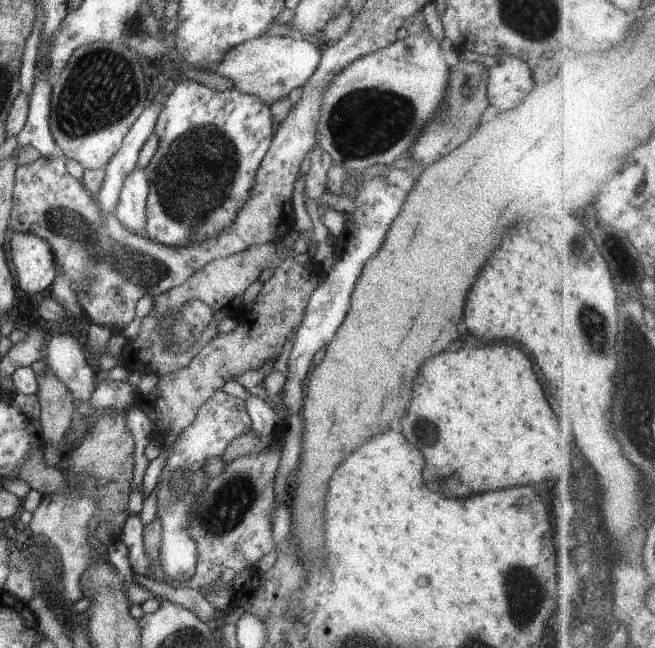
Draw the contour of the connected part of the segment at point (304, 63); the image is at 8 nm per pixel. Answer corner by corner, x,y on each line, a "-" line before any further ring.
264,34
231,48
217,65
210,63
207,68
228,78
237,91
257,96
270,107
272,102
286,98
294,88
304,86
317,69
324,49
325,45
320,40
313,44
299,37

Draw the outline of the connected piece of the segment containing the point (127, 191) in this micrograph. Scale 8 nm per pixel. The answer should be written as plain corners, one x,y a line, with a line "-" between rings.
145,169
132,171
124,181
114,216
130,232
144,237
149,180

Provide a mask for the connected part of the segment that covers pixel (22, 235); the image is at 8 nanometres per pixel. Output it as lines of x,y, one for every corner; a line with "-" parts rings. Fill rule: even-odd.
18,232
8,244
18,286
29,295
49,293
57,270
48,241
36,233

